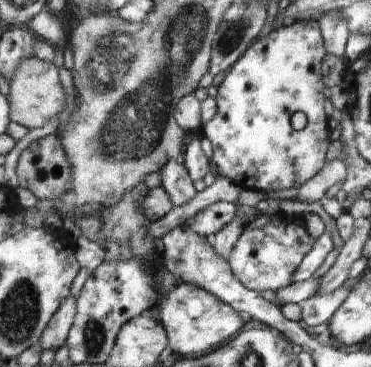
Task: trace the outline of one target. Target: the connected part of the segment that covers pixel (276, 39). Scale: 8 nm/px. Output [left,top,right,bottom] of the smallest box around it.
[202,19,330,191]

